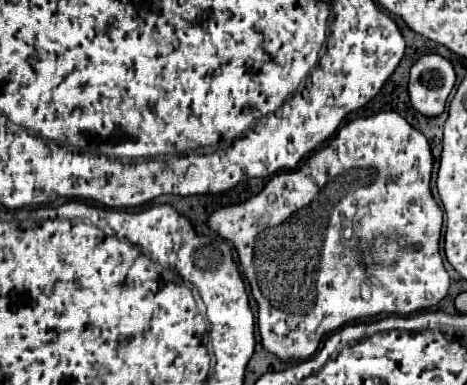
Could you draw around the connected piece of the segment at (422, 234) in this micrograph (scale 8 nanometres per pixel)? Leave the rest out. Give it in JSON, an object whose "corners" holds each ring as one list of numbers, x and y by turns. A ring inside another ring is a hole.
{"corners":[[378,113,366,119,356,119,350,121,348,125,344,125,330,141,328,145,324,145,320,151,310,153,310,157,294,171,286,171,280,175,274,175,266,187,250,197,244,203,238,205,230,205,230,207,222,207,216,213,210,215,210,229,216,231,220,237,232,241,232,245,238,251,240,263,244,267,244,275,252,287,252,295,258,303,258,329,262,331,262,341,264,341,264,349,270,351,272,355,276,355,280,361,288,361,288,359,308,359,320,343,320,337,324,337,326,333,332,333,336,329,340,329,346,323,358,321,358,319,368,319,368,317,376,317,376,315,384,315,384,313,394,313,394,315,410,315,416,311,424,311,434,307,440,299,444,299,444,295,448,293,450,287,450,277,444,269,442,263,442,255,440,255,440,227,442,227,442,211,436,205,432,191,430,191,430,175,432,175,432,151,428,145,428,139,416,131,412,125,408,125,408,121,404,117,400,117,398,113],[356,251,362,255,362,265,356,265],[364,253,370,253,370,261,364,257],[362,283,370,283,372,285,372,297,366,301,360,297,360,287]]}

